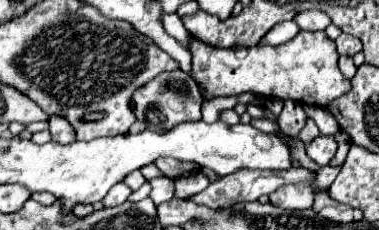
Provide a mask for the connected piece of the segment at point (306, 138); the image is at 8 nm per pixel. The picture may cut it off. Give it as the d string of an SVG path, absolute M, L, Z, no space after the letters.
M308 120L308 122L306 122L306 128L302 128L302 132L298 134L298 138L308 144L308 142L312 142L318 134L320 134L320 130L318 130L318 126L314 124L314 120Z

